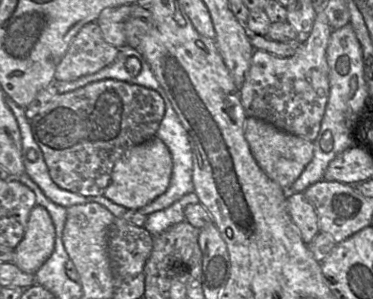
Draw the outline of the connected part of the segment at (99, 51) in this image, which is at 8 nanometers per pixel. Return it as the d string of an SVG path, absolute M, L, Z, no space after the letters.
M96 22L85 24L72 40L66 54L56 68L56 81L74 81L99 72L112 64L118 48L108 44Z

